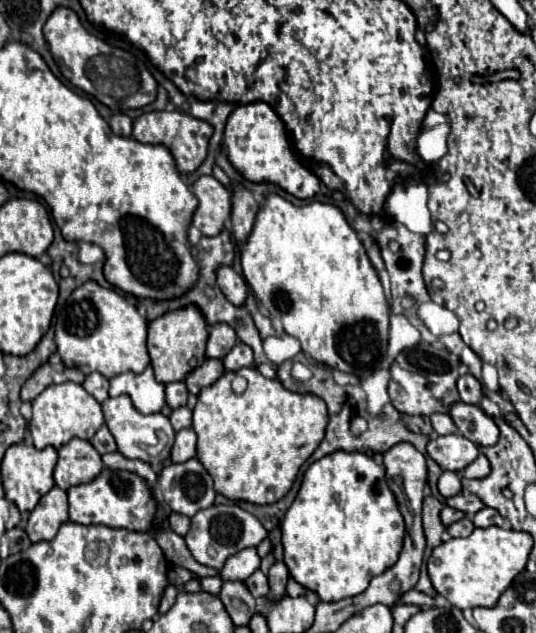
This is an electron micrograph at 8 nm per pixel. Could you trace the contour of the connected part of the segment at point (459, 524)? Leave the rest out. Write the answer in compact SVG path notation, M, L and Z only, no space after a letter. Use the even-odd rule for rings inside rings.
M464 517L464 519L460 519L460 521L456 521L456 523L452 523L452 525L448 527L448 533L450 533L452 537L466 537L466 535L470 535L472 531L474 531L474 523L472 523L470 517Z

